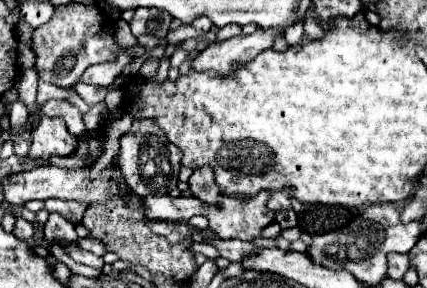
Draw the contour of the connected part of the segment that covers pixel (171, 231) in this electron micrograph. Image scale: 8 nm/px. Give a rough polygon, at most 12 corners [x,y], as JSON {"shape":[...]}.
{"shape":[[172,221],[152,225],[154,233],[162,233],[170,241],[190,239],[190,225]]}

